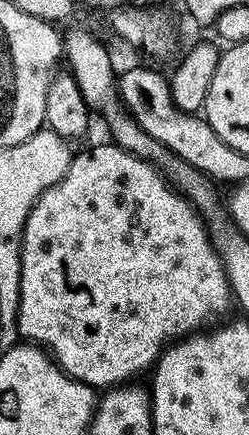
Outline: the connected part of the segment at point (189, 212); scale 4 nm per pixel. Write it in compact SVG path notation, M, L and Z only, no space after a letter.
M105 141L99 147L90 147L71 158L68 173L56 185L44 192L30 210L26 218L26 228L22 231L20 254L20 313L18 314L18 334L52 356L55 363L72 379L86 383L95 389L109 389L129 384L141 371L149 372L158 362L159 355L167 347L186 336L209 328L209 323L217 324L222 314L232 307L232 292L226 270L222 268L222 258L214 249L211 236L204 226L204 220L185 195L179 193L168 182L165 175L146 159L136 157L123 147L115 147Z

